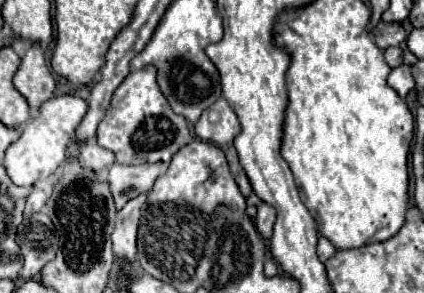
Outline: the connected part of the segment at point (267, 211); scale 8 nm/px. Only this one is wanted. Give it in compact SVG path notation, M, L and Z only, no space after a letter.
M261 203L261 205L257 207L257 217L255 217L255 227L257 227L257 231L259 231L265 239L269 239L271 233L273 233L273 225L275 225L275 209L273 209L271 205L267 205L267 203Z

